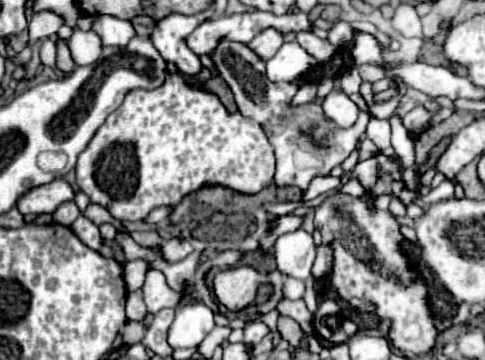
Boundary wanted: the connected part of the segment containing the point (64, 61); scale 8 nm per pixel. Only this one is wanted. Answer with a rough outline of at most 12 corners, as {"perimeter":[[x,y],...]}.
{"perimeter":[[57,41],[57,69],[71,73],[75,61],[69,55],[69,47]]}

